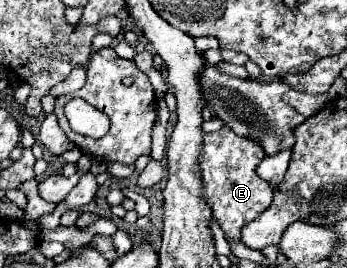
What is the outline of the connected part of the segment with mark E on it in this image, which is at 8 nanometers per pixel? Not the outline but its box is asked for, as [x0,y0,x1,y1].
[201,126,273,240]

